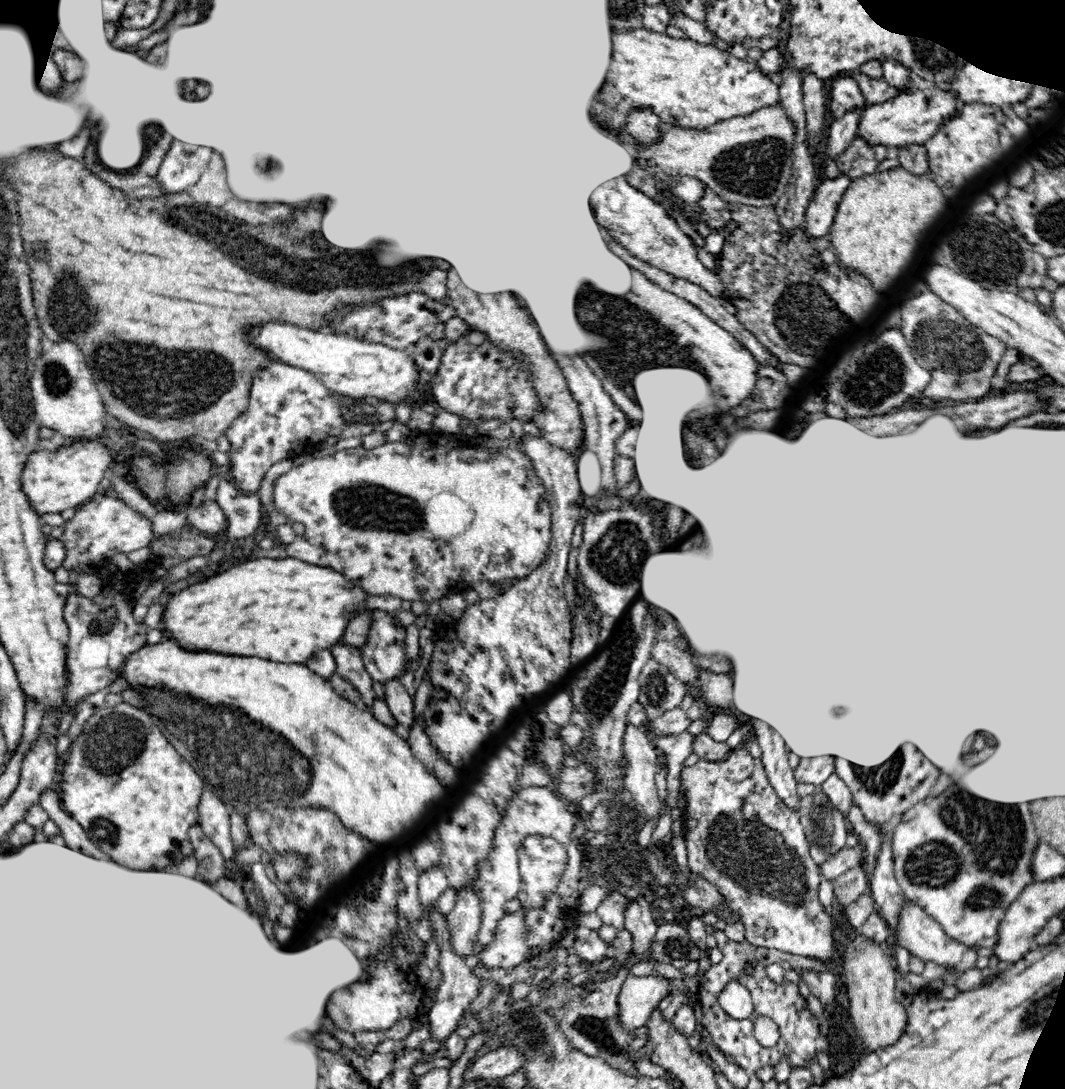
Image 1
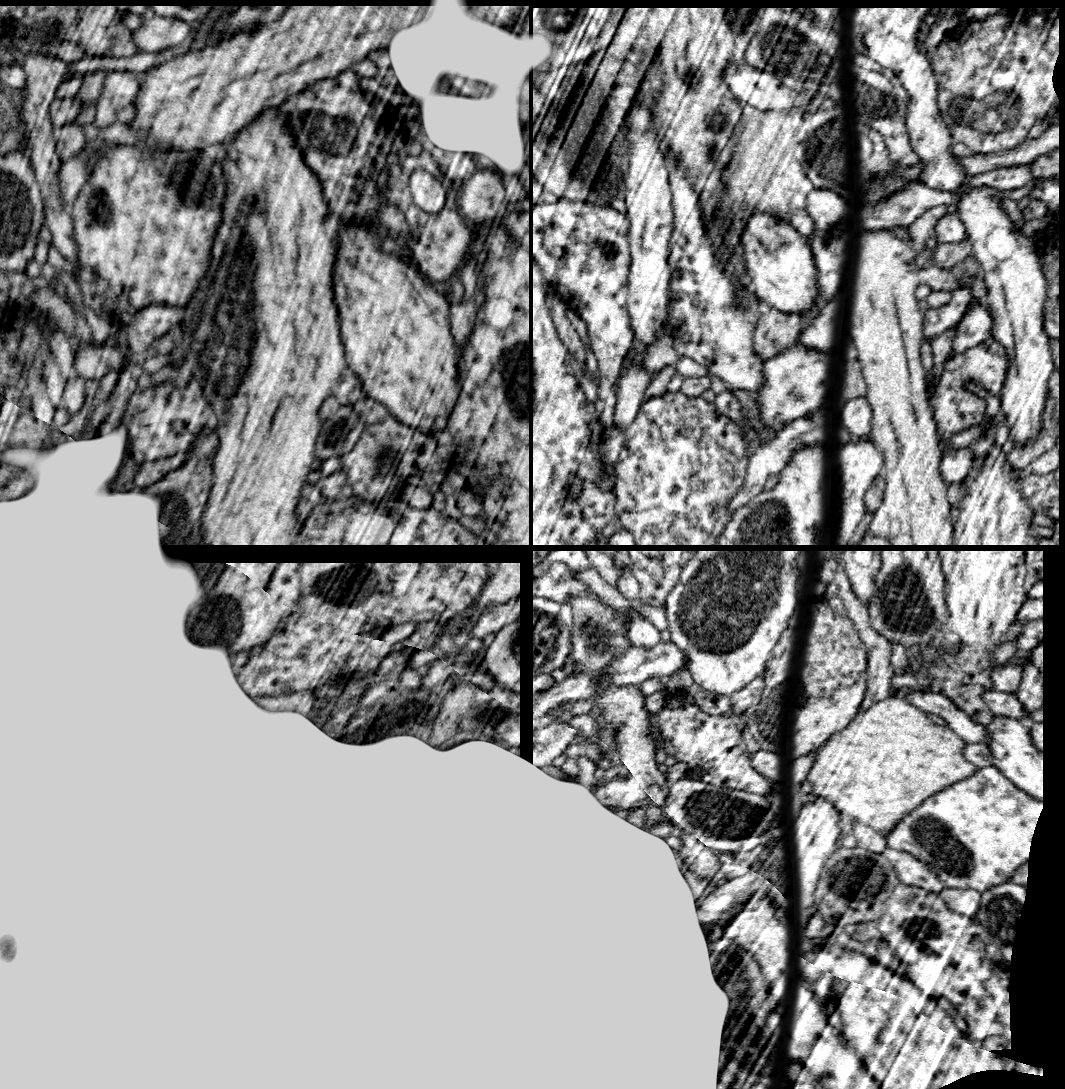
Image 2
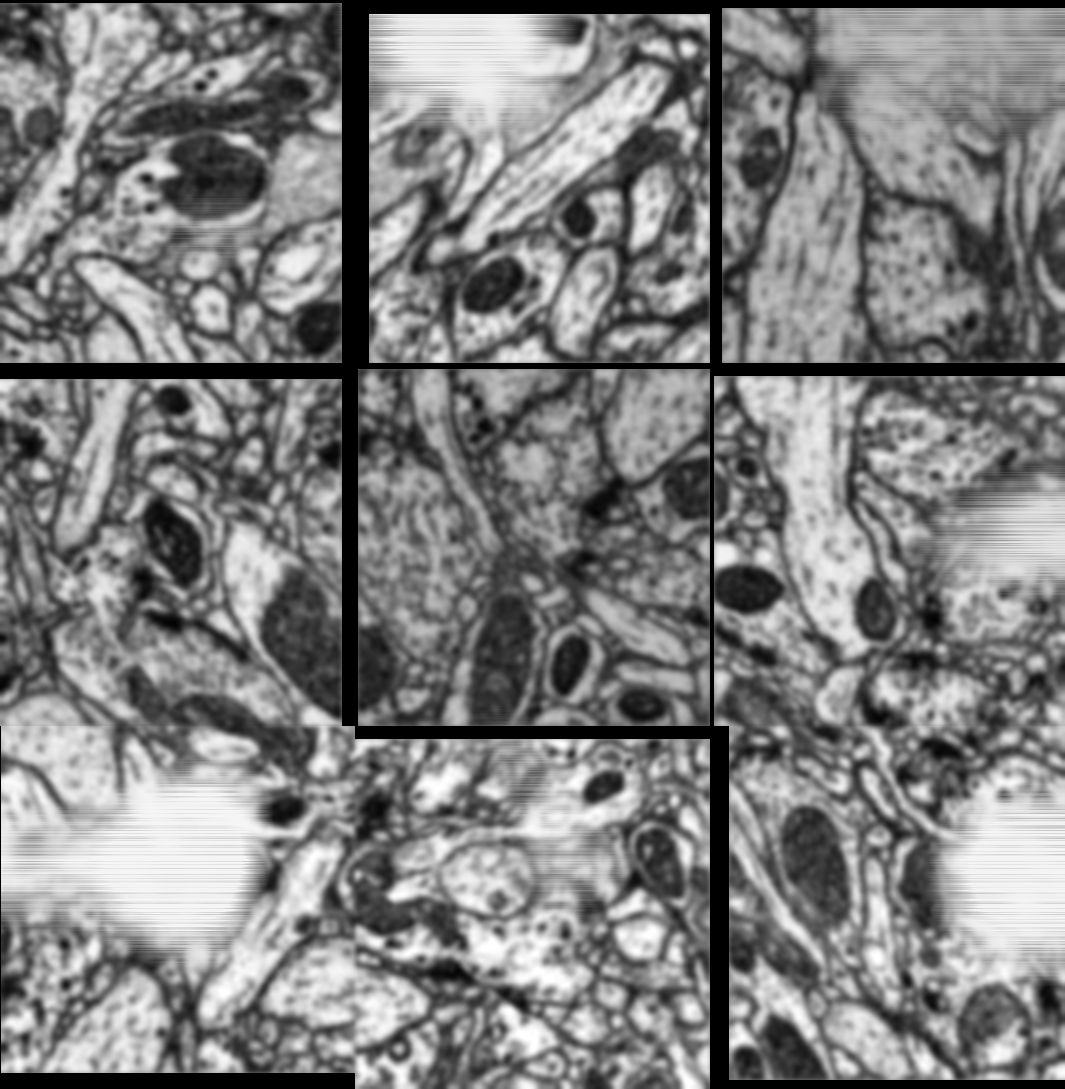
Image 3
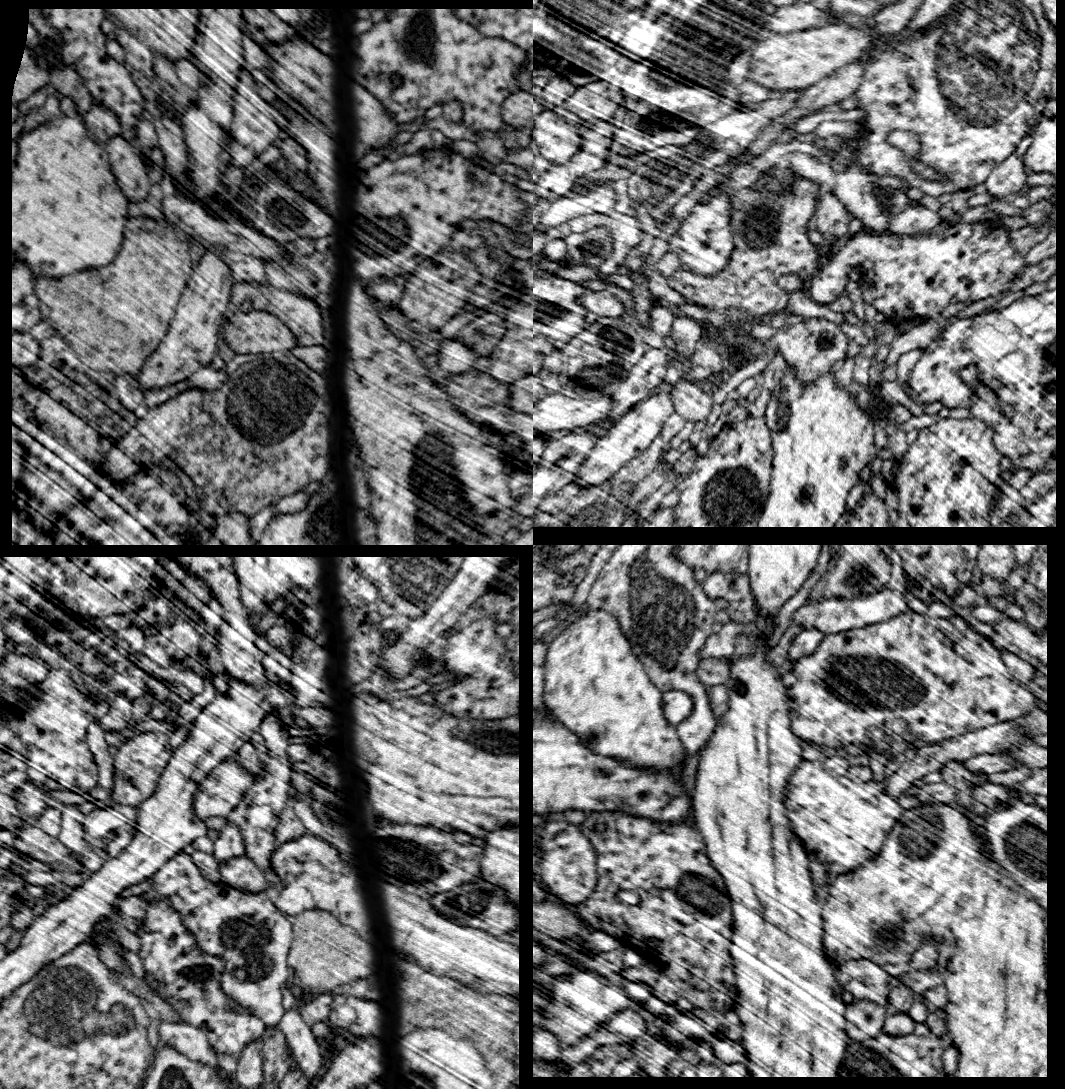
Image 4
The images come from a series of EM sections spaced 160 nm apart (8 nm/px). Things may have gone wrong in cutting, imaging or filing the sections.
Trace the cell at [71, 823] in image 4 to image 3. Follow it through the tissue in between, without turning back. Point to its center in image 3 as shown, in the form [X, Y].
[204, 181]

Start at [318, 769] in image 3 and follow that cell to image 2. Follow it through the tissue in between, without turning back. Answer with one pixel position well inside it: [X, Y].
[745, 701]

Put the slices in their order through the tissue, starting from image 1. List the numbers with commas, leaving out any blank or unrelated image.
1, 2, 3, 4

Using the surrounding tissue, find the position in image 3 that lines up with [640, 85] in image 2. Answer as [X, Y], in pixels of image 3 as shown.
[486, 119]

